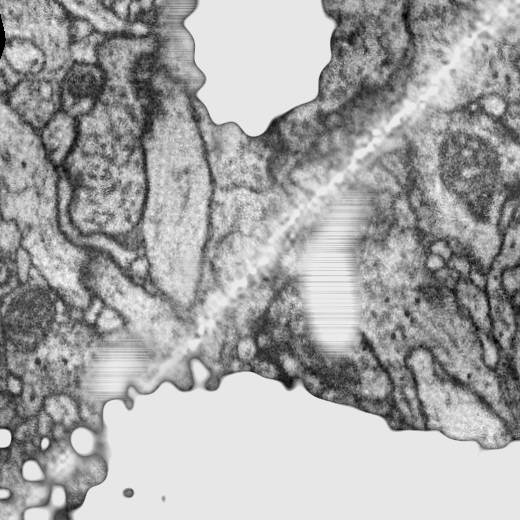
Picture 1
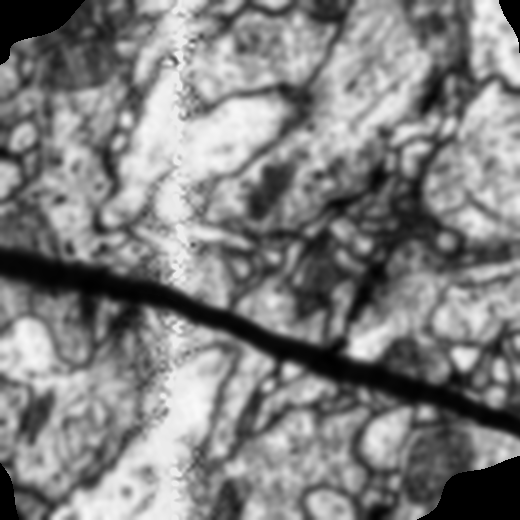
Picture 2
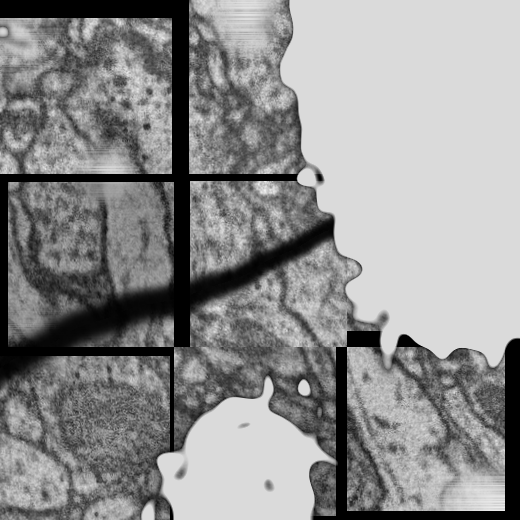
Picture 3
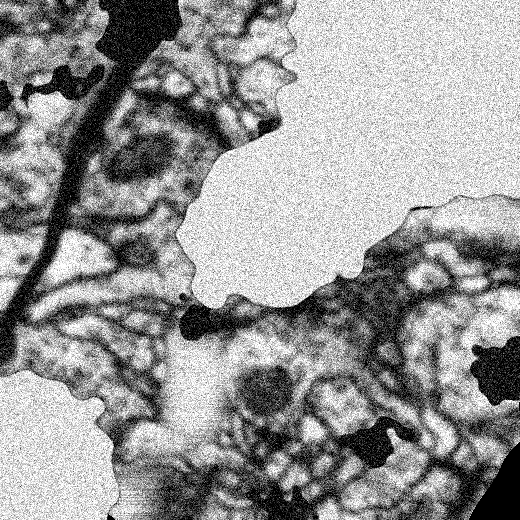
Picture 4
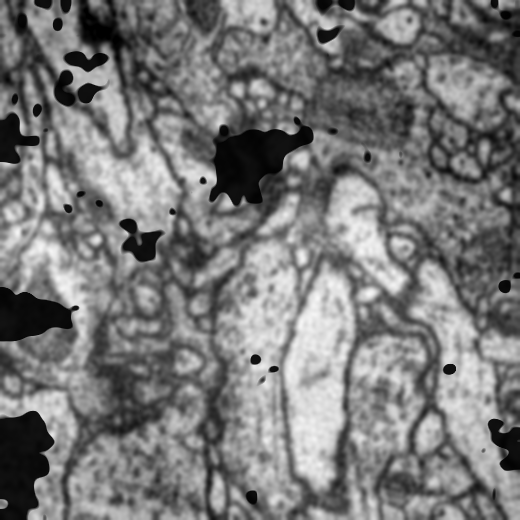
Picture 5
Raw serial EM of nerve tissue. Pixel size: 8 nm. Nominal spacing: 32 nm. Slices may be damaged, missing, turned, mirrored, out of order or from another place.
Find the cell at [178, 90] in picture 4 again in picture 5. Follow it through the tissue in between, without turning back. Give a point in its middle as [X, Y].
[301, 159]

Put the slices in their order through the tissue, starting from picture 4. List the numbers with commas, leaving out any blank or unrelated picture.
4, 2, 3, 1, 5

